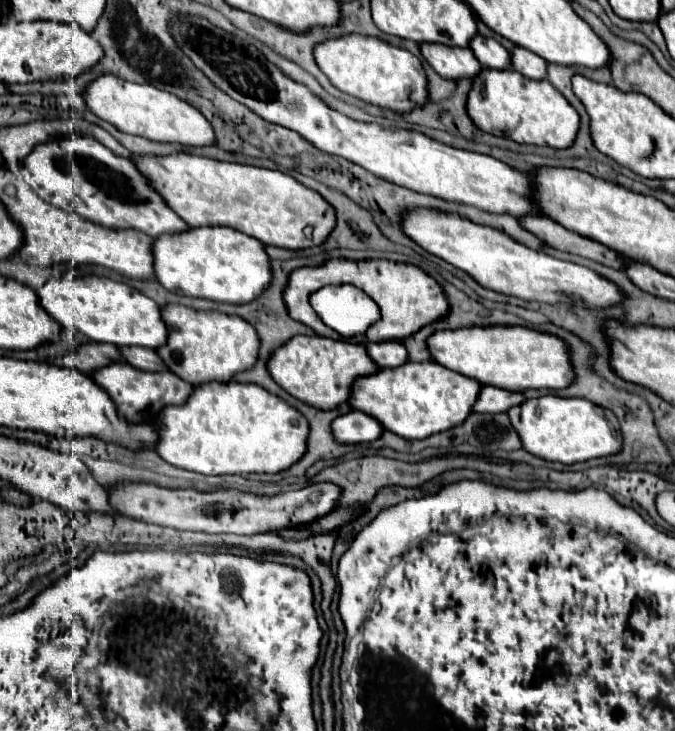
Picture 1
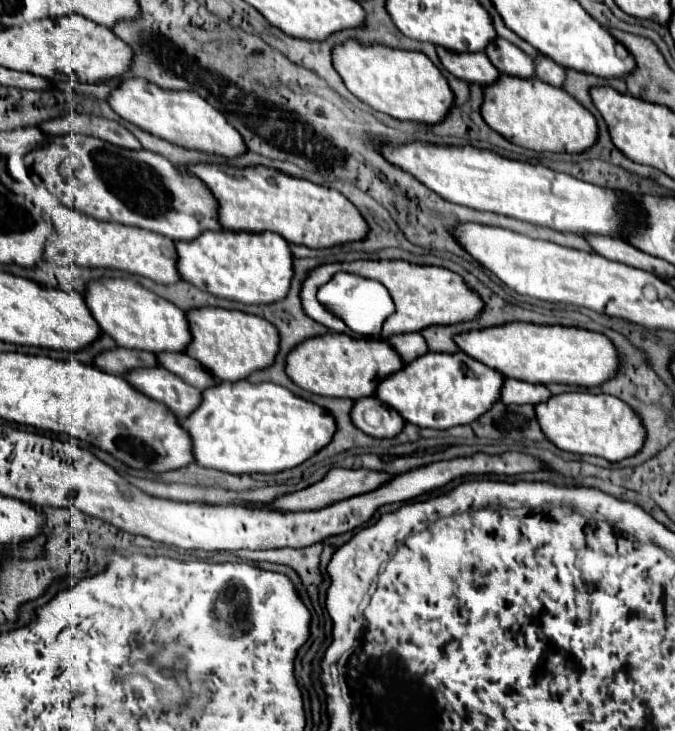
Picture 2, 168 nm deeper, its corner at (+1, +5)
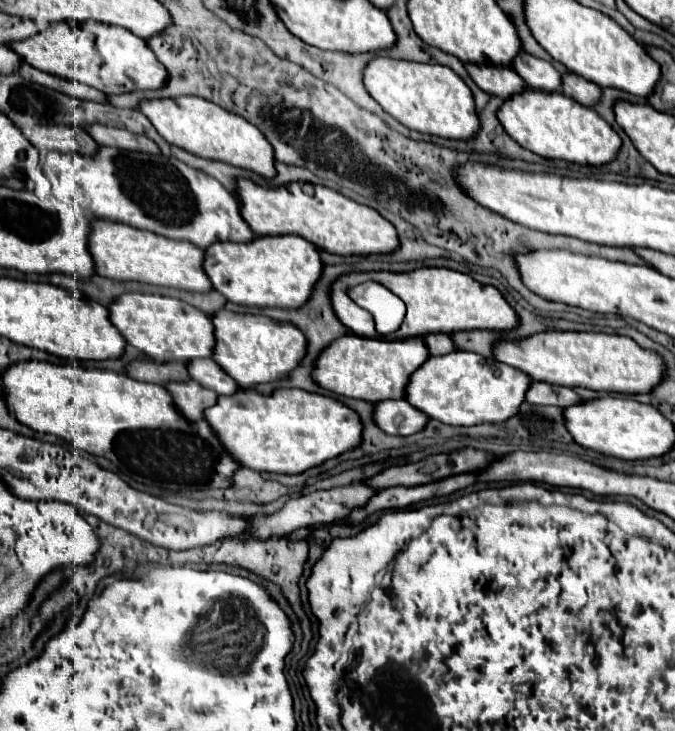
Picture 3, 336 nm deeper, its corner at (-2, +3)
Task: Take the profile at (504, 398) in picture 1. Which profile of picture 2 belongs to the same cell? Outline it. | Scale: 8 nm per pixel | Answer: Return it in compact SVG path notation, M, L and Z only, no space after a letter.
M508 379L508 381L504 381L500 399L504 403L518 403L518 405L532 403L532 405L538 405L538 403L548 401L550 395L552 393L544 385L534 385L534 383L526 383L526 381L518 381L518 379Z

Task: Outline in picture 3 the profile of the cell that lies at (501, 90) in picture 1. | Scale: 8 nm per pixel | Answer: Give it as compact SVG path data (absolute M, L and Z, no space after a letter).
M527 87L521 95L513 95L501 105L497 119L521 147L547 159L601 165L613 161L621 147L619 135L605 119L601 119L591 107L581 107L581 103L569 99L561 91L539 91Z

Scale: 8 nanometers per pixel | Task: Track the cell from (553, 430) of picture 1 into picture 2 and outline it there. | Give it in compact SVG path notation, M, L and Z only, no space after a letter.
M562 393L536 407L544 435L558 447L580 455L598 455L608 461L622 461L644 447L646 429L630 405L604 393Z

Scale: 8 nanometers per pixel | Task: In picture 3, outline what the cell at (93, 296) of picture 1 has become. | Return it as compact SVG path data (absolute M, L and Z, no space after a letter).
M123 293L115 297L109 305L109 321L119 329L123 339L137 347L151 359L163 361L191 361L197 357L209 357L213 353L215 337L211 319L173 297L147 295L147 293Z

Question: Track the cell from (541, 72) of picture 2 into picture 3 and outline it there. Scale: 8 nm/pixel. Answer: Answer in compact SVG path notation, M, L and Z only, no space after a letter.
M565 73L561 75L561 91L567 95L567 97L573 97L577 99L581 105L595 105L601 97L601 87L575 75L575 73Z

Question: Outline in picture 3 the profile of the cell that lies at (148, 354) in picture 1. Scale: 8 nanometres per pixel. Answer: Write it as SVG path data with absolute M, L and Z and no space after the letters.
M193 359L187 363L187 369L193 381L219 395L233 395L239 389L239 385L213 359Z

